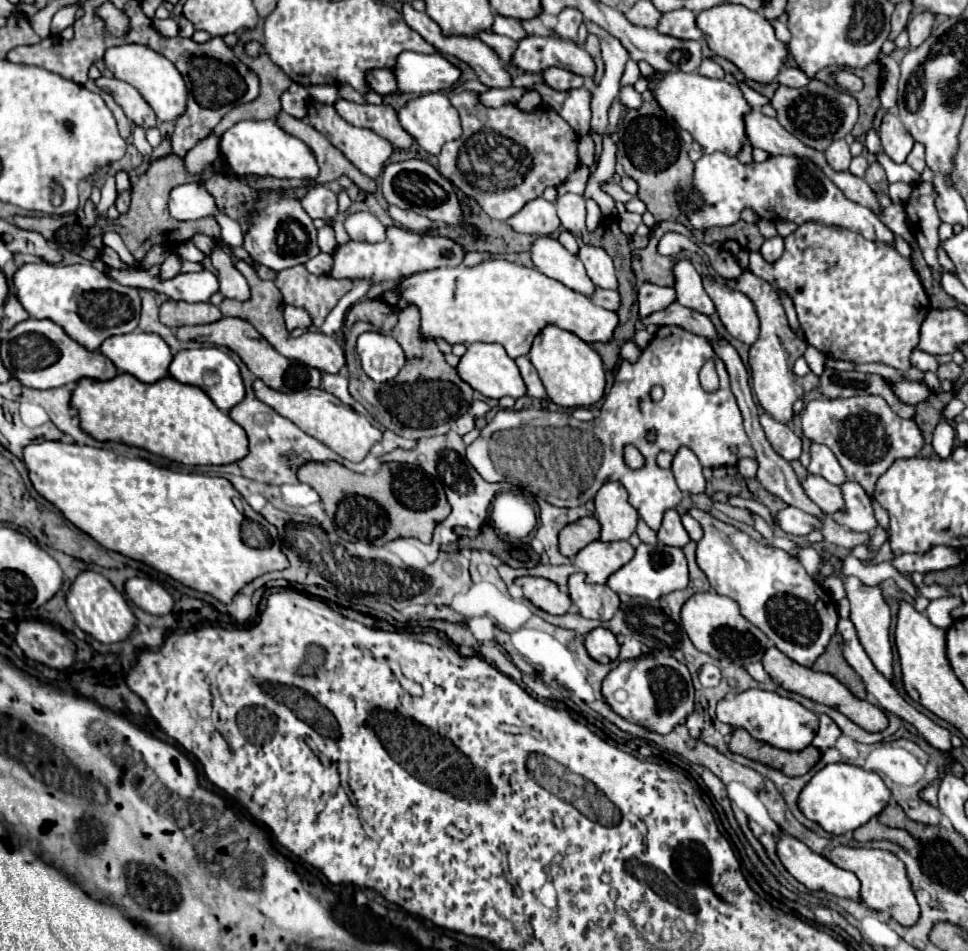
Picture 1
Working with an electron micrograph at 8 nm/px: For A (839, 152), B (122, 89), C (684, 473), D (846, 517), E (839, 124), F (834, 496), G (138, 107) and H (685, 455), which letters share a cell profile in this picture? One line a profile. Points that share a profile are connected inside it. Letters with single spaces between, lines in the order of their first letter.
A
B G
C H
D
E
F

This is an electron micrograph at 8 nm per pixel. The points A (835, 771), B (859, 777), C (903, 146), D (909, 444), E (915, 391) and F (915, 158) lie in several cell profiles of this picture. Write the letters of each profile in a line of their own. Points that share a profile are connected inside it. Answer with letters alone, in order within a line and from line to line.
A B
C
D
E
F

